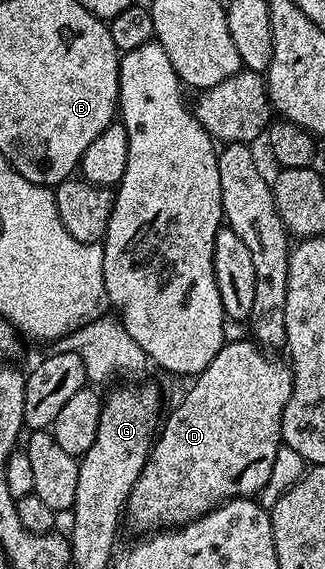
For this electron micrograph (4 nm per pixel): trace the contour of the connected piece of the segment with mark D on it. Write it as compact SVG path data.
M230 340L228 343L222 345L219 355L215 355L215 359L211 359L211 363L207 363L207 367L202 373L196 374L195 380L192 382L194 385L186 391L185 398L170 413L168 410L167 416L164 418L163 424L156 434L153 447L149 451L147 463L143 467L143 471L139 475L135 487L131 491L127 506L128 524L130 521L135 528L145 529L141 531L180 527L191 523L203 516L204 513L209 513L210 510L217 508L217 506L225 501L233 500L235 497L256 498L260 494L261 488L271 479L271 471L275 467L277 452L283 443L281 439L283 411L287 407L287 399L291 399L291 395L293 394L293 370L284 360L281 360L282 362L276 361L273 358L276 356L268 355L263 349L254 344L252 340L232 341Z

